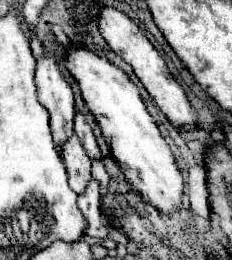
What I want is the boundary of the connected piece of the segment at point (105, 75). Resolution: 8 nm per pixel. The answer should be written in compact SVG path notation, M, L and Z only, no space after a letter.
M77 48L67 56L67 70L79 82L81 96L99 122L103 138L111 148L111 156L123 168L123 176L131 190L143 196L159 212L177 212L183 202L183 174L157 124L147 112L139 88L123 70L83 48Z

